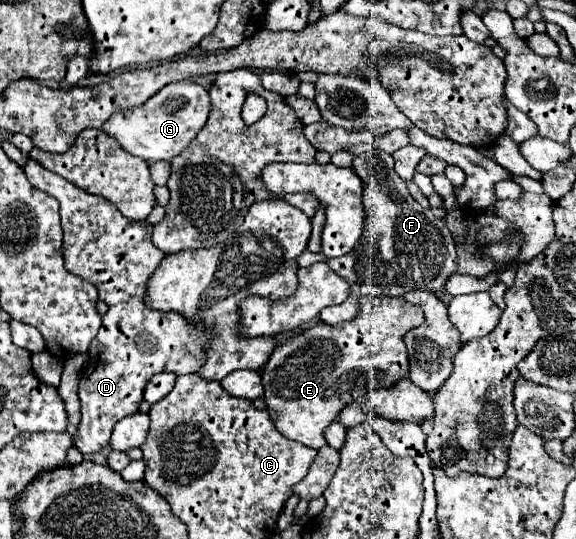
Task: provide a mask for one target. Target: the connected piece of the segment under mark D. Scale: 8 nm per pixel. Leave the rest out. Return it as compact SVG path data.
M28 158L28 162L22 168L34 188L54 196L60 202L60 216L62 216L62 230L64 230L62 256L64 256L66 270L92 282L98 288L100 300L104 300L108 304L108 312L102 318L102 326L98 330L96 344L90 346L90 360L82 372L80 384L78 384L80 424L76 426L76 434L72 434L72 446L78 452L82 452L82 454L100 452L110 444L110 432L112 432L114 424L118 420L122 420L124 416L138 412L140 402L144 400L144 388L154 374L174 372L180 376L180 374L192 374L192 370L198 370L200 356L206 348L208 338L202 332L202 326L192 326L180 314L154 312L144 304L146 282L152 276L152 272L160 266L162 258L166 256L162 250L158 250L152 244L152 240L150 240L152 226L148 222L128 220L106 198L92 196L84 190L78 190L78 186L62 180L58 174L54 174L50 170L42 168L32 158Z

